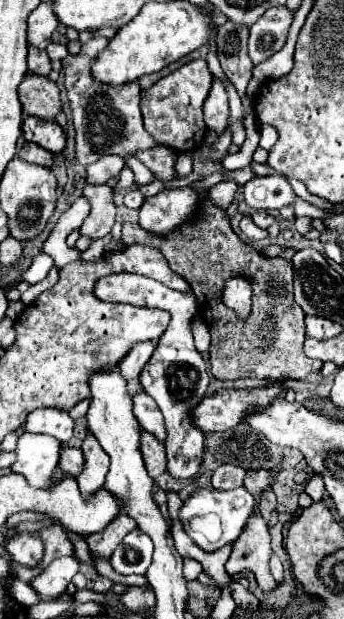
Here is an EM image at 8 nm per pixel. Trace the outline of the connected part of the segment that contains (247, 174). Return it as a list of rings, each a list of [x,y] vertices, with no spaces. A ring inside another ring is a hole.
[[[246,166],[246,168],[242,168],[242,170],[234,170],[234,172],[226,172],[226,174],[224,174],[224,178],[234,178],[234,180],[238,180],[240,186],[246,184],[252,176],[254,176],[254,172],[252,172],[250,166]]]

